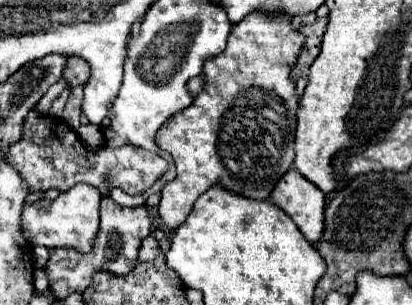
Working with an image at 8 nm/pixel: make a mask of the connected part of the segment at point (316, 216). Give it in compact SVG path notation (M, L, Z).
M291 168L277 182L269 200L297 224L311 244L321 240L325 230L325 194L301 178L297 170Z

